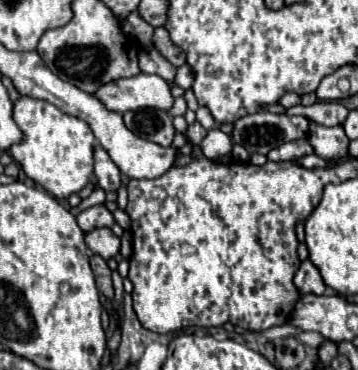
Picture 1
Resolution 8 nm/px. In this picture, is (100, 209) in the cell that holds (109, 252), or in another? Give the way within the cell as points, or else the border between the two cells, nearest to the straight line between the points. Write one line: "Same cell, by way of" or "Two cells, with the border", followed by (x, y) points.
Two cells, with the border (84, 233), (89, 232), (89, 230), (93, 230), (93, 228), (111, 227)

